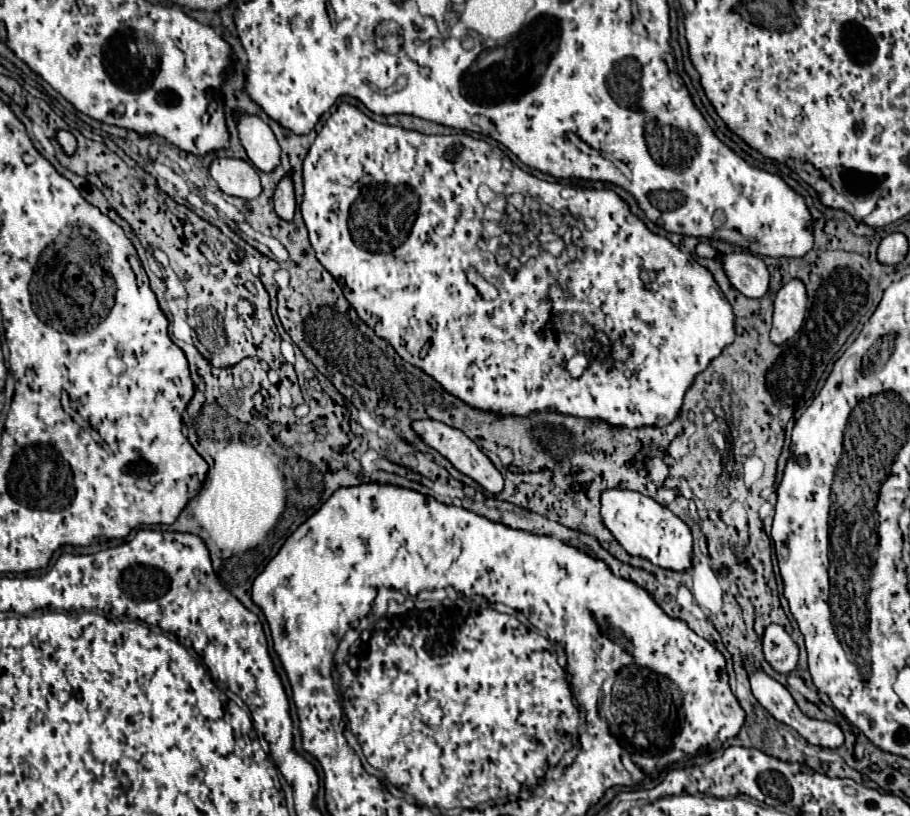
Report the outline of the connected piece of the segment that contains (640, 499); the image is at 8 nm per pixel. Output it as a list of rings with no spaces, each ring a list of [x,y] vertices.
[[[625,489],[603,491],[601,517],[605,527],[615,535],[615,539],[625,547],[629,555],[645,557],[651,563],[673,571],[685,571],[691,567],[693,537],[689,527],[651,497]]]

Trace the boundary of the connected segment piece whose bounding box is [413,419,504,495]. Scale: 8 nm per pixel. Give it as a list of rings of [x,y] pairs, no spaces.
[[[419,419],[419,421],[413,421],[413,431],[423,439],[425,445],[433,447],[435,451],[439,451],[443,457],[447,457],[453,463],[453,467],[457,471],[461,471],[463,475],[475,479],[489,493],[497,495],[503,490],[504,479],[501,477],[501,473],[493,467],[493,463],[489,461],[489,457],[463,431],[459,431],[455,427],[449,427],[449,425],[441,423],[441,421],[435,421],[435,419]]]

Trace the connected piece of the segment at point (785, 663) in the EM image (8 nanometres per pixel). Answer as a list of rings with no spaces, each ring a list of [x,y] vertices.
[[[771,623],[769,627],[765,627],[765,633],[763,633],[761,641],[763,641],[765,659],[777,673],[787,675],[797,667],[799,649],[781,625]]]

